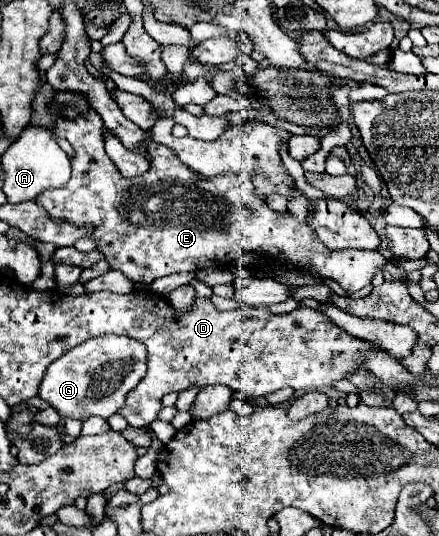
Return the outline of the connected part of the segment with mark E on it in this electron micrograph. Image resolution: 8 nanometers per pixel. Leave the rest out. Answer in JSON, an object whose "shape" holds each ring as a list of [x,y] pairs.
{"shape":[[[88,111],[88,115],[80,115],[80,119],[74,121],[58,119],[54,125],[54,133],[58,137],[66,137],[74,149],[74,155],[70,157],[72,177],[68,185],[64,185],[62,189],[44,191],[44,195],[40,195],[36,203],[40,203],[56,219],[68,219],[70,223],[76,225],[92,223],[96,227],[94,237],[100,241],[98,251],[106,255],[112,269],[122,271],[134,283],[140,281],[150,285],[152,281],[172,273],[217,267],[228,268],[228,264],[233,263],[241,251],[262,251],[264,259],[258,263],[260,269],[288,269],[288,267],[310,269],[328,279],[338,281],[342,289],[356,293],[364,289],[372,281],[372,277],[378,271],[382,271],[384,265],[390,261],[395,263],[393,259],[385,258],[378,251],[358,251],[358,249],[332,251],[324,247],[320,239],[314,239],[316,235],[306,223],[300,225],[292,215],[280,217],[266,205],[266,201],[254,197],[252,173],[238,173],[238,175],[228,173],[206,181],[200,179],[194,171],[188,171],[188,167],[184,167],[180,159],[176,159],[174,151],[160,143],[150,143],[148,147],[148,153],[152,155],[148,173],[144,173],[140,179],[124,179],[104,151],[102,119],[96,111]]]}

